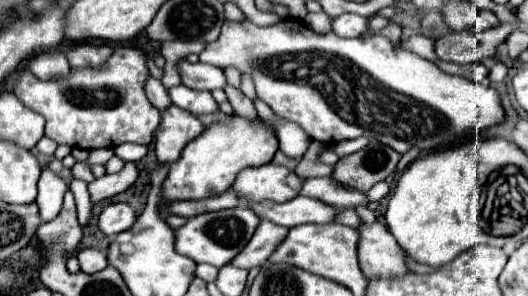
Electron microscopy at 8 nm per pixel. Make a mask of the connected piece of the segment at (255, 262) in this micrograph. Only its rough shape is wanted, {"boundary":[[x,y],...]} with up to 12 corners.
{"boundary":[[262,220],[252,240],[230,264],[262,266],[288,228]]}

